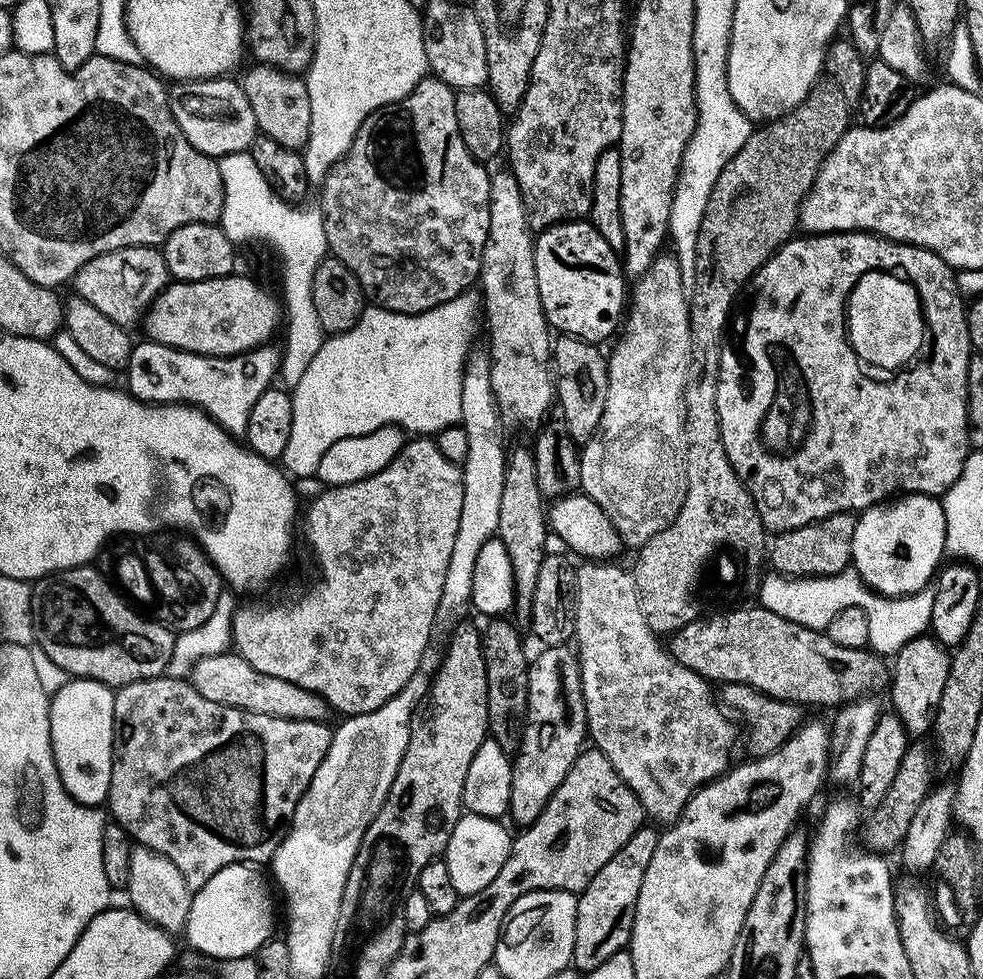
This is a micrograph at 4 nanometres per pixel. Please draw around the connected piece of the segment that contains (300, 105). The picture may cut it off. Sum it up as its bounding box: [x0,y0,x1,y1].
[242,62,310,149]

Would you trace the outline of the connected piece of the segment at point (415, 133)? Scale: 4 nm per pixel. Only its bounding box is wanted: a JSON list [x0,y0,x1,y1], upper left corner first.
[324,74,492,316]

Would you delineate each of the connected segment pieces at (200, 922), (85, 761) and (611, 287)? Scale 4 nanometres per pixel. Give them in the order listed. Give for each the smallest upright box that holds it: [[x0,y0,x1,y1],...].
[[182,863,276,962],[48,678,114,806],[534,218,626,346]]

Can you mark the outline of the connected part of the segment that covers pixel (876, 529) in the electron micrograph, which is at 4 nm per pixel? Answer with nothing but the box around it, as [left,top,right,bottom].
[851,492,946,598]

